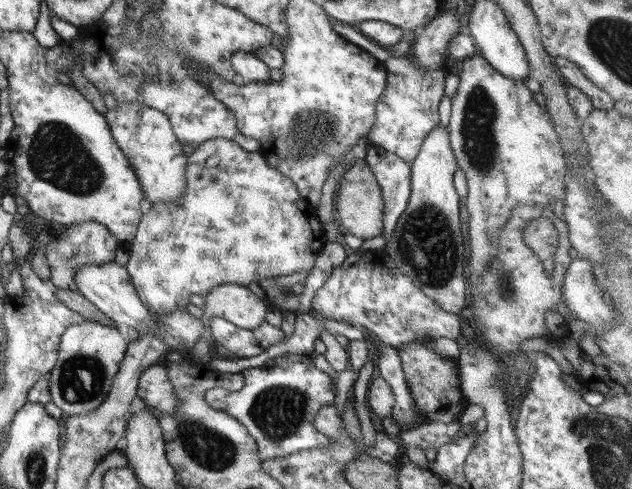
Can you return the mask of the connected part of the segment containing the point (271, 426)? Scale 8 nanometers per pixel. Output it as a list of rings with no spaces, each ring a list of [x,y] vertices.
[[[284,353],[271,360],[268,359],[260,367],[250,367],[250,369],[242,371],[242,377],[244,378],[244,387],[240,391],[228,391],[222,388],[209,389],[206,399],[210,407],[229,413],[244,425],[248,433],[256,440],[260,460],[284,457],[300,451],[333,445],[332,438],[320,433],[312,425],[312,418],[316,416],[322,406],[334,404],[336,392],[332,389],[332,380],[328,373],[318,369],[309,356],[299,353]]]

